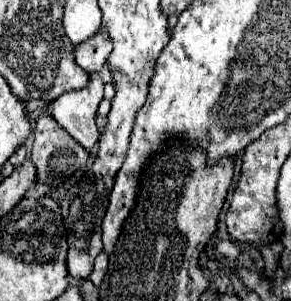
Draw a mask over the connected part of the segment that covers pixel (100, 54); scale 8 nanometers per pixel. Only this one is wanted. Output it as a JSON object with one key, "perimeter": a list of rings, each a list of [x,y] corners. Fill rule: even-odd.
{"perimeter":[[[95,33],[91,39],[79,43],[73,51],[75,55],[75,63],[87,71],[89,75],[101,71],[101,67],[105,65],[109,53],[113,49],[113,43],[109,37],[105,37],[103,33]]]}

